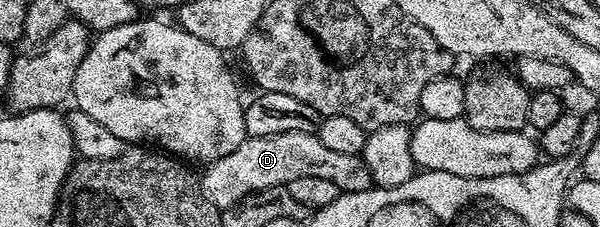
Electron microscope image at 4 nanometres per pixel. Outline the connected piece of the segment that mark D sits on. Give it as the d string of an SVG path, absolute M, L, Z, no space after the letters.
M289 132L271 136L251 136L232 154L205 165L200 172L200 183L204 198L219 210L240 202L248 194L260 190L281 188L295 178L324 178L336 182L339 193L359 192L372 186L370 171L361 155L340 154L328 150L324 142L313 132Z

